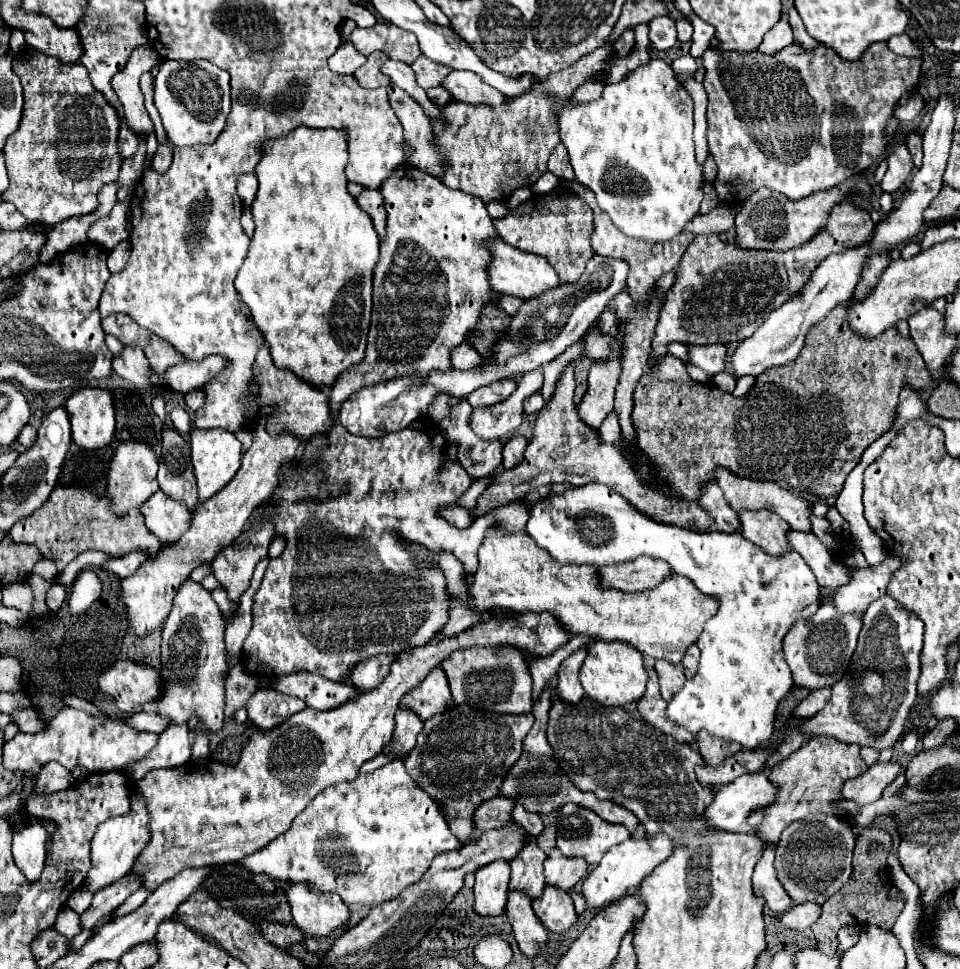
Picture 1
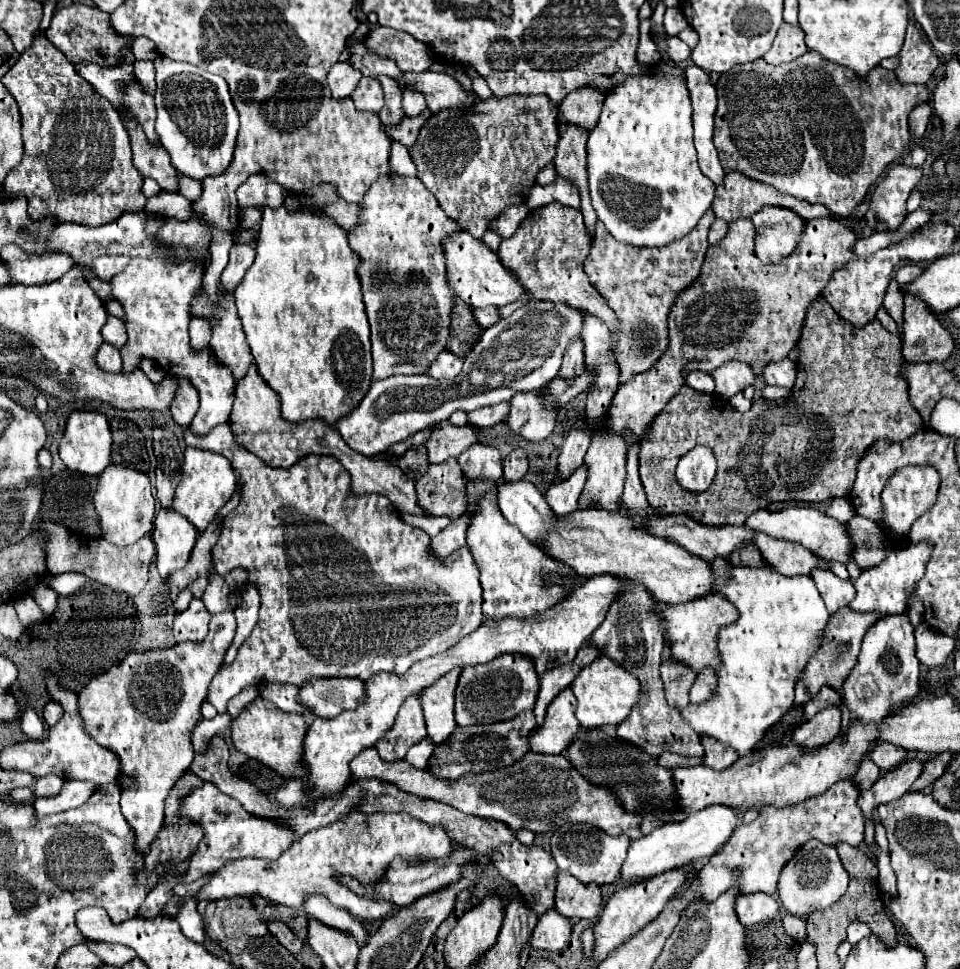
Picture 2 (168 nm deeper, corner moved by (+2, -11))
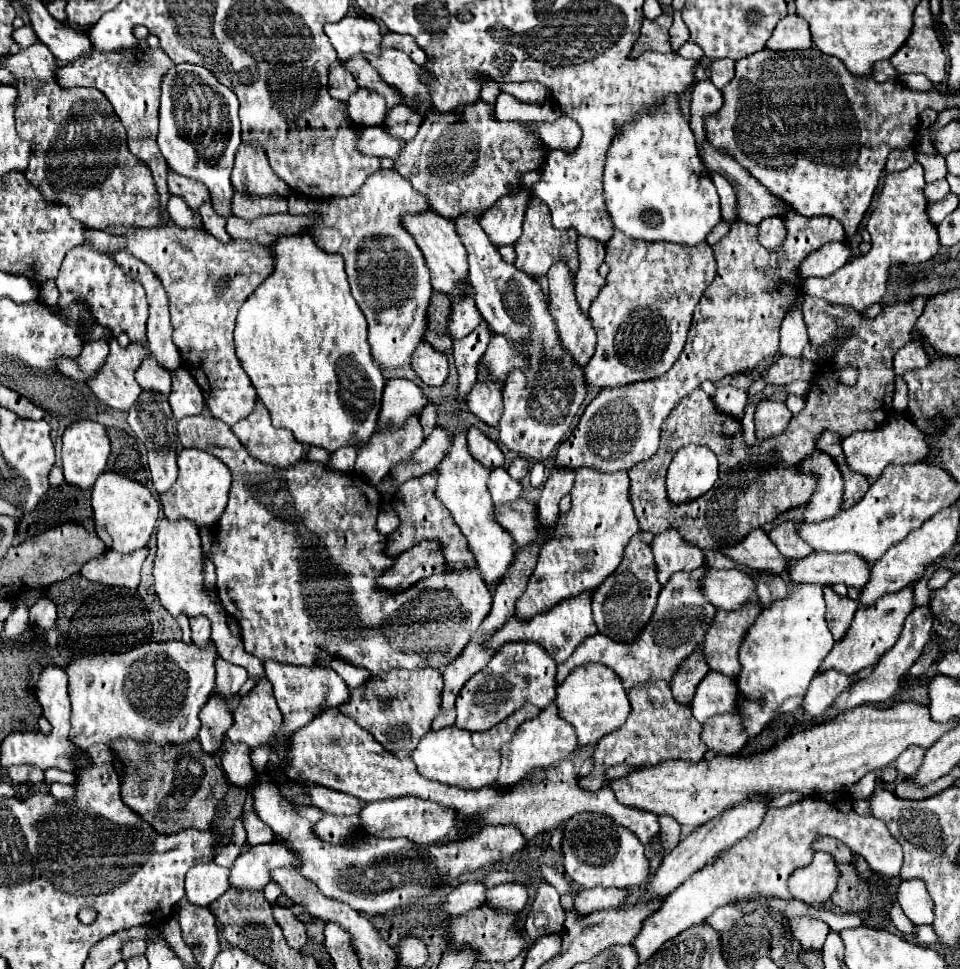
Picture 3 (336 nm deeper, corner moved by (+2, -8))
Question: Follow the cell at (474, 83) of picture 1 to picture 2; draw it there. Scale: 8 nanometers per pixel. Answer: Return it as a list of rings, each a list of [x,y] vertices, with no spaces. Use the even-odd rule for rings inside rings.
[[[405,73],[403,75],[403,85],[419,87],[427,99],[427,107],[431,113],[439,113],[441,109],[451,109],[451,107],[471,107],[475,103],[477,95],[469,93],[463,89],[463,85],[449,75],[443,73]]]

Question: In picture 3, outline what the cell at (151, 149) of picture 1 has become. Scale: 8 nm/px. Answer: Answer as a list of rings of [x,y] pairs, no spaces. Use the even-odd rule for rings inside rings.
[[[171,196],[171,198],[169,198],[167,212],[169,212],[173,224],[179,226],[179,228],[197,228],[197,230],[199,230],[199,226],[201,226],[201,216],[199,216],[199,212],[193,210],[193,208],[189,208],[189,206],[185,204],[185,200],[179,198],[179,196]]]

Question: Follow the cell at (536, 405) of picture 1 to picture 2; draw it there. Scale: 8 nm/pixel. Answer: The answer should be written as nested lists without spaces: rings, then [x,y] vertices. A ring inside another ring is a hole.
[[[519,393],[511,399],[511,411],[507,415],[509,427],[523,435],[529,441],[541,441],[545,439],[553,427],[555,427],[557,409],[555,407],[543,407],[539,393]]]

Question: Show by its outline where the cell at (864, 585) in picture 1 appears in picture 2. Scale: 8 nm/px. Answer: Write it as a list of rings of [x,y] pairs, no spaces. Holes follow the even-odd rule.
[[[907,543],[907,545],[901,545],[901,547],[893,549],[889,553],[889,557],[883,559],[879,565],[869,567],[869,569],[863,569],[861,575],[857,577],[857,581],[853,583],[857,595],[849,603],[849,609],[861,611],[861,613],[877,611],[877,613],[883,613],[883,615],[903,613],[905,611],[907,597],[911,595],[915,583],[925,573],[925,565],[927,565],[929,555],[931,555],[931,547],[927,547],[927,543],[917,543],[917,545]]]

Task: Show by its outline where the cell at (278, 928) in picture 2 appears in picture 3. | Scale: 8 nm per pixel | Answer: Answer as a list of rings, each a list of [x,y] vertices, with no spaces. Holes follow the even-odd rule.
[[[277,904],[273,906],[273,916],[285,934],[287,944],[291,944],[291,948],[295,950],[301,950],[303,944],[307,942],[307,932],[305,932],[303,922],[289,908],[277,906]]]

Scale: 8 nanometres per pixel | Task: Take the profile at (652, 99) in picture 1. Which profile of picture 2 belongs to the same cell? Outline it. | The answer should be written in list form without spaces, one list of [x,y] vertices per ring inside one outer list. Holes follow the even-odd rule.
[[[631,75],[607,93],[601,117],[589,131],[587,179],[593,209],[615,239],[635,247],[663,247],[687,235],[711,207],[715,185],[697,165],[691,117],[689,91],[677,77]]]

